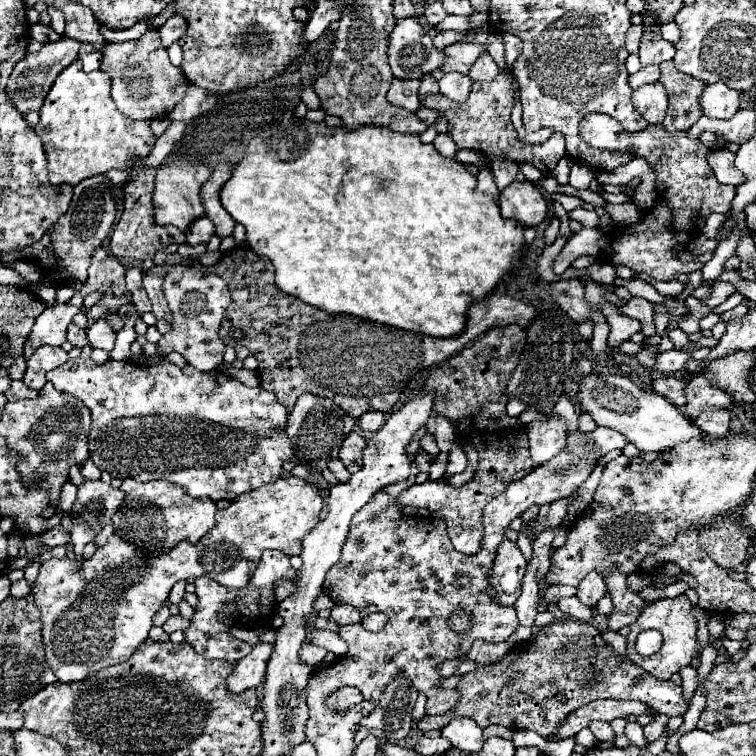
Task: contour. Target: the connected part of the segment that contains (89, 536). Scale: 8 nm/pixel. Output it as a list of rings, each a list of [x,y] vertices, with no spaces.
[[[85,481],[79,485],[77,499],[71,509],[71,543],[75,555],[83,555],[85,545],[95,539],[103,525],[111,523],[111,517],[121,503],[123,491],[113,489],[103,481]]]

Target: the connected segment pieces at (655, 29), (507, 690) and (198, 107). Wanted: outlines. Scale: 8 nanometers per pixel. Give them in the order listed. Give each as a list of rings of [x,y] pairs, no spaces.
[[[659,25],[645,27],[641,47],[639,47],[641,65],[643,67],[645,65],[659,65],[663,61],[673,59],[673,55],[675,55],[675,47],[661,37],[661,27]]]
[[[571,619],[541,627],[531,641],[507,651],[501,661],[477,665],[475,671],[461,677],[457,689],[459,701],[443,715],[421,717],[421,731],[443,729],[455,717],[471,717],[481,729],[495,723],[509,729],[531,729],[541,737],[551,737],[569,711],[597,699],[635,699],[667,717],[687,711],[679,685],[655,679],[629,659],[621,661],[603,641],[597,627]]]
[[[191,85],[187,87],[185,97],[175,105],[173,111],[169,114],[170,120],[173,121],[191,121],[203,111],[209,111],[215,107],[215,99],[207,99],[207,91]]]

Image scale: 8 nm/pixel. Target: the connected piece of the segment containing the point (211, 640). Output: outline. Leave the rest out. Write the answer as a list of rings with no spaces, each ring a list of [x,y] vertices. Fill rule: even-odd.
[[[265,551],[257,565],[257,571],[253,573],[253,577],[245,589],[229,589],[229,587],[215,583],[209,577],[195,579],[195,585],[197,585],[195,593],[199,597],[199,607],[195,609],[195,615],[191,617],[191,625],[185,631],[185,641],[205,659],[223,659],[223,661],[243,659],[251,651],[251,645],[231,637],[229,627],[217,619],[217,613],[225,613],[225,615],[233,617],[233,621],[237,625],[247,625],[247,627],[269,623],[269,619],[275,611],[275,593],[273,593],[275,581],[281,577],[287,577],[291,581],[295,579],[295,569],[291,567],[289,557],[283,553],[277,553],[277,551]]]

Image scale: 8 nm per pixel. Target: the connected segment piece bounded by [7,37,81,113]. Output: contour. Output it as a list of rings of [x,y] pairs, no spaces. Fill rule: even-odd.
[[[61,37],[59,41],[49,41],[41,47],[39,53],[27,53],[13,69],[9,81],[7,81],[7,95],[11,95],[11,101],[15,103],[15,107],[21,111],[21,113],[27,113],[27,111],[39,111],[53,81],[57,79],[57,75],[69,67],[69,63],[73,63],[77,59],[77,53],[79,53],[79,41],[75,39],[67,39],[67,37]]]

